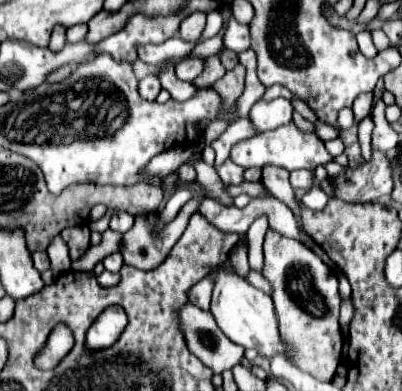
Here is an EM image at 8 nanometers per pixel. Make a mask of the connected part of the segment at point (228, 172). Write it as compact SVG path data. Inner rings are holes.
M229 158L223 162L223 164L215 164L215 170L219 174L219 178L225 182L225 184L241 184L243 182L243 168L237 166L235 162L231 162Z

